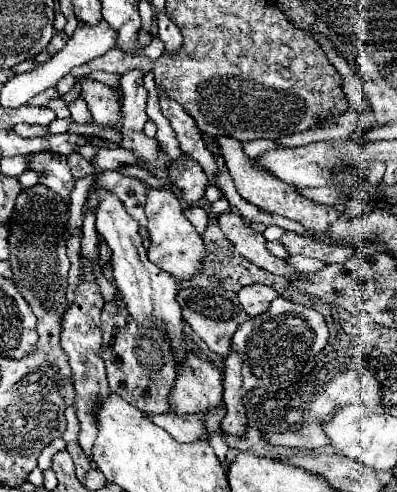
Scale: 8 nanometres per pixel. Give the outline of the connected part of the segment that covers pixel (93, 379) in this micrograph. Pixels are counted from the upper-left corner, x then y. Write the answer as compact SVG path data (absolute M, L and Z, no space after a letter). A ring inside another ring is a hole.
M82 256L82 268L80 268L80 284L74 290L74 302L72 306L66 310L64 314L64 322L62 322L62 336L60 336L60 344L68 356L70 368L72 368L72 382L74 382L74 390L76 390L76 408L78 408L78 420L80 420L80 434L78 434L78 444L82 446L82 450L90 456L90 448L96 440L96 424L92 418L92 410L94 410L94 402L100 396L106 396L108 390L108 380L106 380L106 368L104 368L104 360L100 358L98 350L100 350L100 342L102 342L102 332L100 332L100 312L104 306L104 298L100 294L100 288L96 284L94 278L94 260L88 256Z

